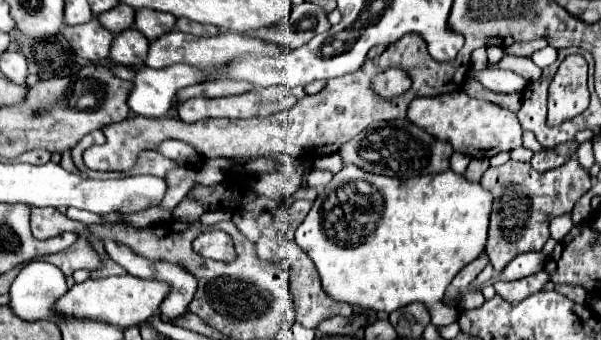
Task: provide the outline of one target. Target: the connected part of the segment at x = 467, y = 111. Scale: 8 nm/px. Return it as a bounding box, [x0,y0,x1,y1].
[407,89,523,159]

